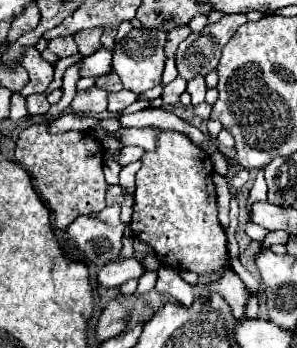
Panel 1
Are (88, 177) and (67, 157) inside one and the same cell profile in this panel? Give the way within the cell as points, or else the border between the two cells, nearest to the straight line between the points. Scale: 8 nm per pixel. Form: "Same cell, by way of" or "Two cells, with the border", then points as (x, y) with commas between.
Same cell, by way of (80, 164)

